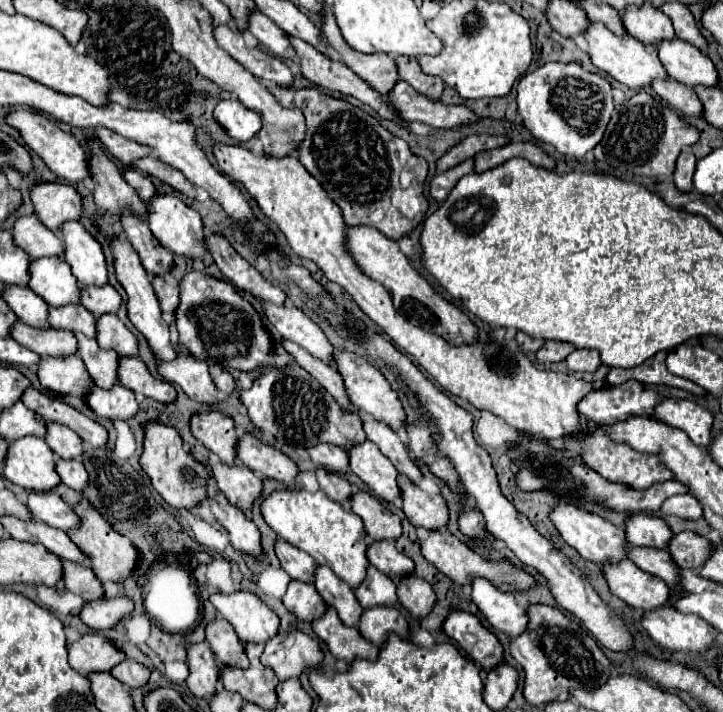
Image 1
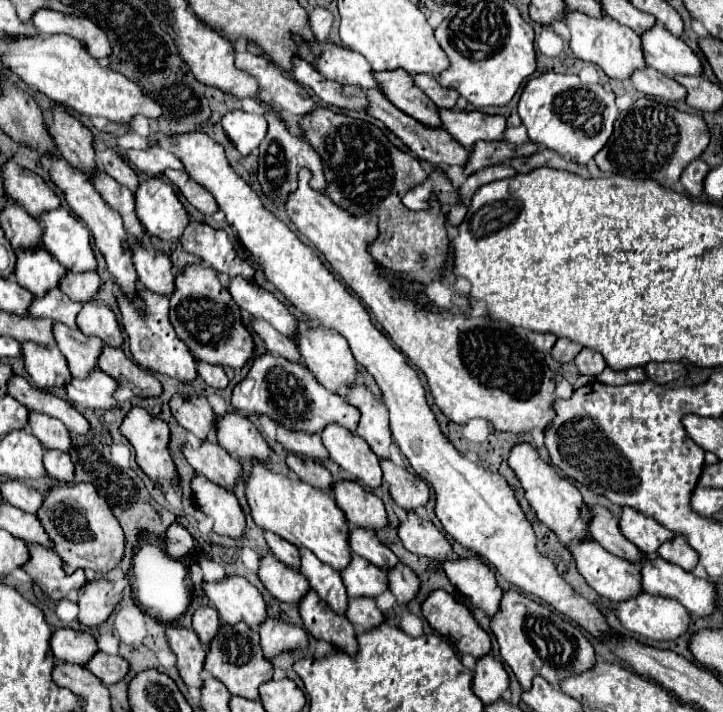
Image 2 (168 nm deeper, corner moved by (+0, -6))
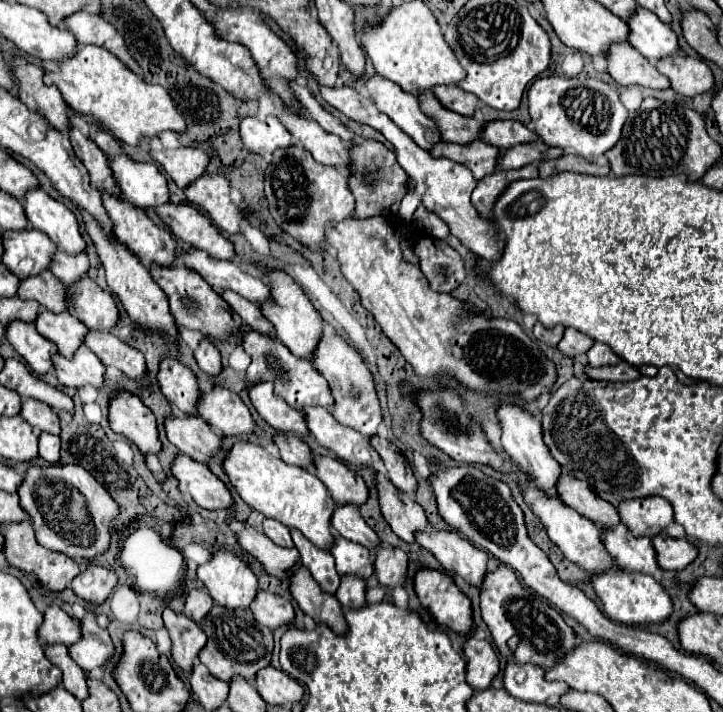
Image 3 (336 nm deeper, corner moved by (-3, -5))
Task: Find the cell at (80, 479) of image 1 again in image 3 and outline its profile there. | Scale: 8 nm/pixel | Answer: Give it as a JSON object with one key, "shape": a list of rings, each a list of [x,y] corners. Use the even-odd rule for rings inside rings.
{"shape":[[[41,433],[39,437],[39,455],[55,465],[61,459],[61,439],[57,435],[49,435],[49,433]]]}

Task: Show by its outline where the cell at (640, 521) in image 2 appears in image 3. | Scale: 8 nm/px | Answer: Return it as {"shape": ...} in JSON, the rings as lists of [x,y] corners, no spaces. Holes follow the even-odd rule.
{"shape":[[[645,497],[643,501],[623,501],[619,515],[633,537],[657,537],[673,523],[673,509],[663,497]]]}

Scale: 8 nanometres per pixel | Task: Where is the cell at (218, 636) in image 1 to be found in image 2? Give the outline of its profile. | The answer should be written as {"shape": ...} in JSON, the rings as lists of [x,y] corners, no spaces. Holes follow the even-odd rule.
{"shape":[[[214,606],[196,608],[196,612],[192,616],[192,628],[198,634],[204,648],[208,648],[208,642],[216,636],[218,626],[220,626],[220,620],[218,620],[218,614],[216,614]]]}

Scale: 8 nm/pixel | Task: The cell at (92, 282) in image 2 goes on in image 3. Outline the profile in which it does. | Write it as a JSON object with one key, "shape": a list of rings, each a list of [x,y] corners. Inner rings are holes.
{"shape":[[[63,251],[55,253],[55,261],[51,263],[51,273],[61,279],[67,287],[77,283],[83,275],[89,271],[89,259],[85,253],[79,253],[77,257],[69,257]]]}

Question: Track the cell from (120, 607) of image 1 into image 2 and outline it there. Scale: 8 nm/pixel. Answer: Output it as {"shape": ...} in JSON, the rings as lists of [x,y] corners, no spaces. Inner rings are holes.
{"shape":[[[98,578],[92,582],[86,582],[78,590],[78,606],[80,614],[78,620],[90,628],[98,628],[106,622],[114,606],[120,602],[120,594],[114,592],[112,582],[106,578]]]}

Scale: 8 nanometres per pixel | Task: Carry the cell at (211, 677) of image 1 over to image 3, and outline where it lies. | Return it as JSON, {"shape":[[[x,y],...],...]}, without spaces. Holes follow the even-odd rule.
{"shape":[[[169,607],[163,611],[163,623],[173,641],[171,655],[175,663],[185,671],[185,675],[189,675],[193,669],[193,661],[197,659],[199,651],[205,647],[207,637],[203,629],[195,625],[195,621],[191,621],[185,615],[173,613]]]}

